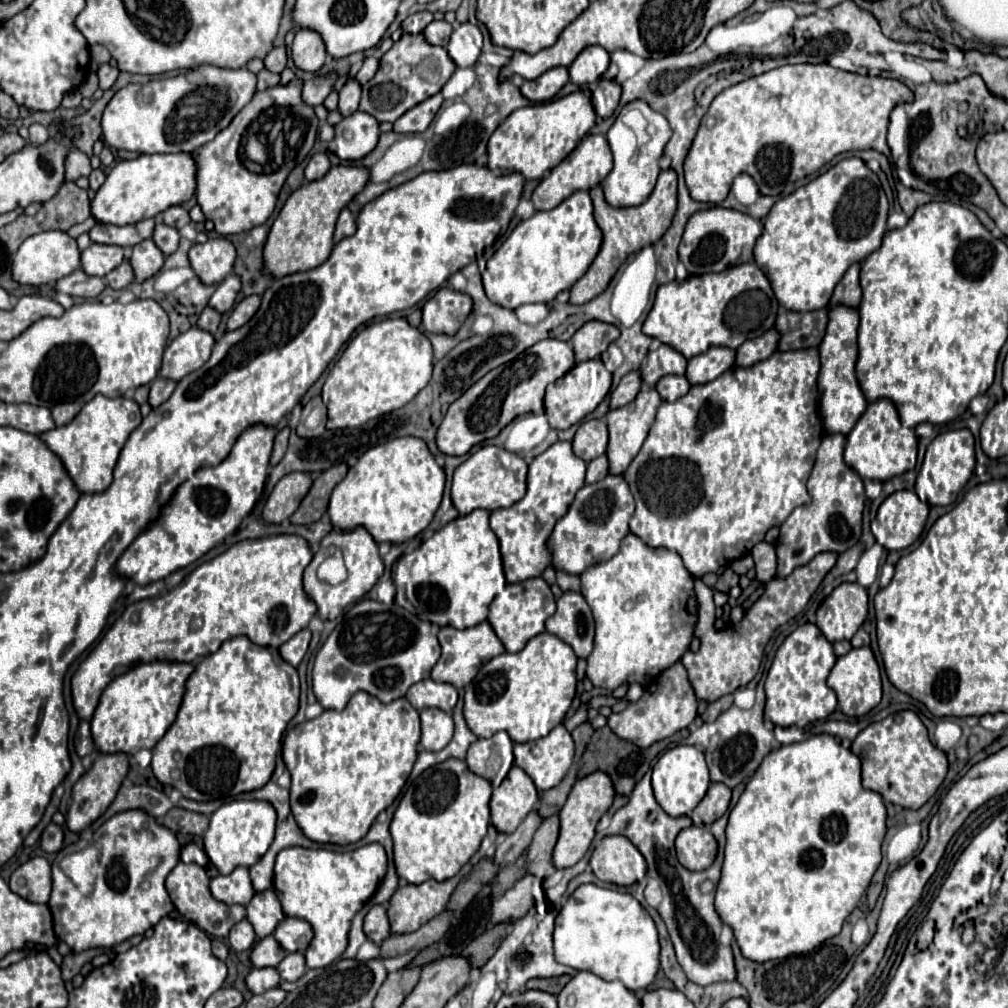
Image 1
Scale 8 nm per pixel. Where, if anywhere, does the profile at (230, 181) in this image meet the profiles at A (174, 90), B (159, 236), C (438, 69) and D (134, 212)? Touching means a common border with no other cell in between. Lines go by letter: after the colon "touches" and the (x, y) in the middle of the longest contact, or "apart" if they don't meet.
A: touches (228, 125)
B: apart
C: apart
D: touches (196, 173)

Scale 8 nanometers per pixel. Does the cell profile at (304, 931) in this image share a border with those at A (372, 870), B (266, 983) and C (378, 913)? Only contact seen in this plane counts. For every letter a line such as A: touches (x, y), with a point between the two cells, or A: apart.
A: touches (310, 926)
B: apart
C: apart

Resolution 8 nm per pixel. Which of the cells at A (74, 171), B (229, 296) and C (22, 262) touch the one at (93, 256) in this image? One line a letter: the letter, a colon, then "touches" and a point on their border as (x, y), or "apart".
A: apart
B: apart
C: touches (80, 258)

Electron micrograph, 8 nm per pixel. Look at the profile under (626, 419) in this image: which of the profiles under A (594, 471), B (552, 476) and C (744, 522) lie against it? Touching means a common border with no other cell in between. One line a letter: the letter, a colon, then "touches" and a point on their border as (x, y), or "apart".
A: touches (608, 463)
B: apart
C: touches (645, 438)

